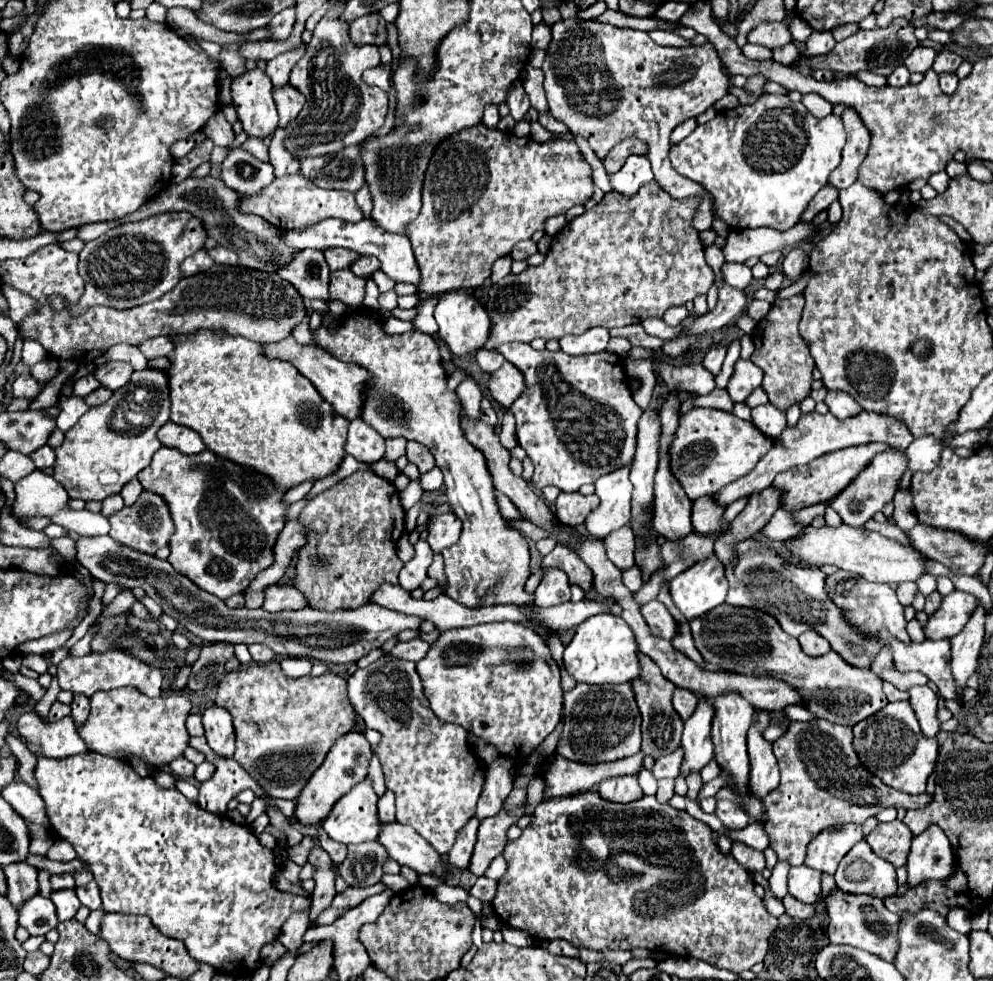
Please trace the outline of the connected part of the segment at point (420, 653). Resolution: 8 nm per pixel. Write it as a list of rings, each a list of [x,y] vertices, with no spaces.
[[[413,638],[413,640],[407,640],[407,642],[399,642],[389,654],[393,658],[403,658],[403,660],[411,660],[411,662],[419,662],[421,658],[425,658],[429,650],[429,644],[421,638]]]

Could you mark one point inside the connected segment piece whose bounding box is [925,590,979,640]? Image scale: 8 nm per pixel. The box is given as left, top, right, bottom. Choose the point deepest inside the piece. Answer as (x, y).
(956, 609)

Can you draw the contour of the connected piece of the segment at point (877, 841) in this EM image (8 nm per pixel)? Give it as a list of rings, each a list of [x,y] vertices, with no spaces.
[[[901,820],[877,824],[877,828],[865,840],[877,856],[891,862],[895,868],[907,864],[913,836],[911,830]]]

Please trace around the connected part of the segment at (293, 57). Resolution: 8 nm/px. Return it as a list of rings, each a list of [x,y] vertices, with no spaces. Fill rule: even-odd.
[[[301,46],[299,50],[283,52],[267,62],[265,74],[271,78],[271,82],[275,88],[281,88],[281,86],[289,84],[291,70],[303,54],[305,54],[305,46]]]

